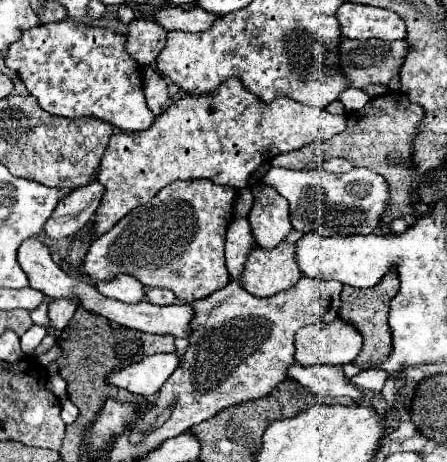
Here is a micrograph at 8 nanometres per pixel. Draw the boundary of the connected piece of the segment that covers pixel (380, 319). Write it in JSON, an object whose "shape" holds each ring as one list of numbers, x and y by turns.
{"shape":[[386,274,376,286,372,288,352,288,352,286,344,286,342,290,342,306,338,310,338,316,346,322,350,322,352,326,356,326,360,330,360,334,364,336,364,346,362,352,358,354,356,362,368,364,374,360,384,360,388,358,388,354,392,352,392,336,390,336,390,326,388,326,388,306,390,300,396,296,398,292,398,276,394,274]]}

